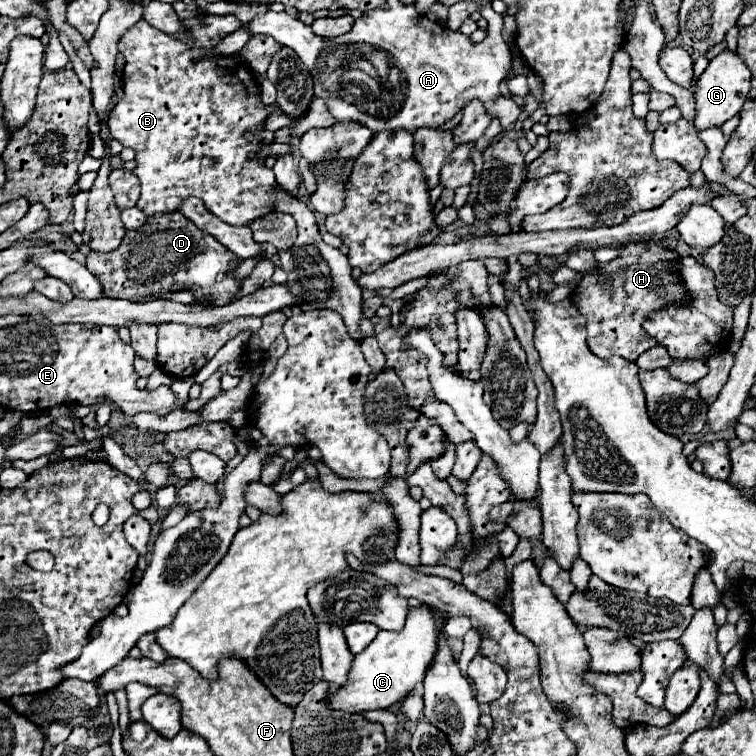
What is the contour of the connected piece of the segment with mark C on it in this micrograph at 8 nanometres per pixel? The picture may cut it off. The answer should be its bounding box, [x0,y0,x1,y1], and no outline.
[328,604,446,714]

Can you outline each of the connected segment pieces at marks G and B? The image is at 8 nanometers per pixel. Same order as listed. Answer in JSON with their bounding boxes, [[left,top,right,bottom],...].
[[694,50,750,130],[110,14,276,226]]

